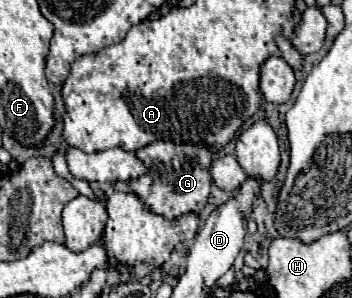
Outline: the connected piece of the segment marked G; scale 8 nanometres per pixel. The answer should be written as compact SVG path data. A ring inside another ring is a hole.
M155 141L137 151L141 161L153 161L153 171L139 179L129 181L135 195L155 213L163 215L165 219L175 219L183 213L195 211L199 213L209 197L211 187L211 157L213 153L205 145L191 145L191 143L167 143Z

